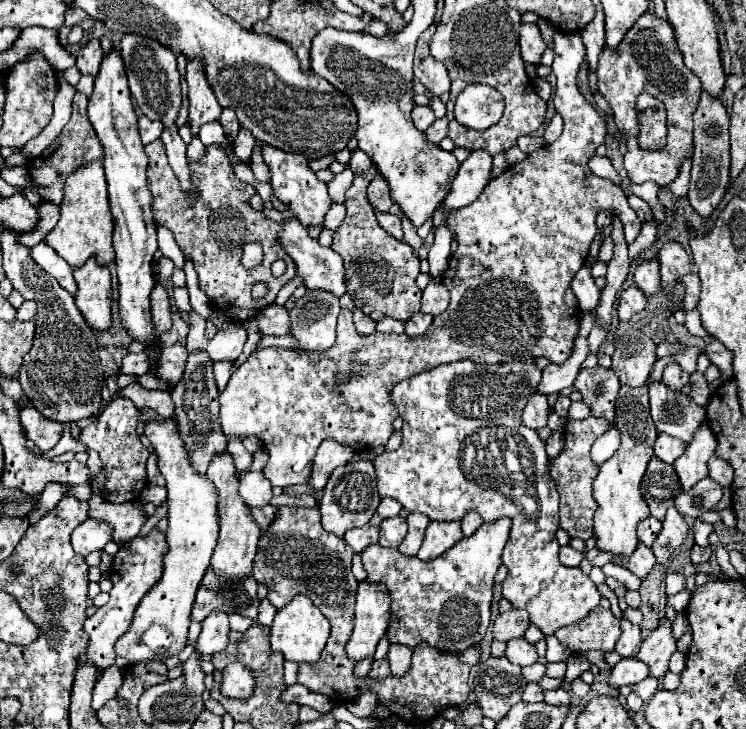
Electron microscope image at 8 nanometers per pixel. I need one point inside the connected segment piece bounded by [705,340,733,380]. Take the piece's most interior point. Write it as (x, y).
(715, 352)

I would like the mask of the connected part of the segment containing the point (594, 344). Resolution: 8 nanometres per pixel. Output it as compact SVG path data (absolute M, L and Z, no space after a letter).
M595 320L593 330L591 330L589 338L587 338L587 342L589 342L589 352L591 352L591 354L597 354L597 352L599 352L599 348L601 348L605 336L607 336L607 332L605 332L605 330L597 324L597 320Z

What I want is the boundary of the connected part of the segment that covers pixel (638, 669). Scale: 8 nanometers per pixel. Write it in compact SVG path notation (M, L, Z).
M623 658L617 666L613 666L609 684L613 688L621 688L625 684L637 684L637 682L641 682L647 676L649 676L647 664L643 664L637 658Z

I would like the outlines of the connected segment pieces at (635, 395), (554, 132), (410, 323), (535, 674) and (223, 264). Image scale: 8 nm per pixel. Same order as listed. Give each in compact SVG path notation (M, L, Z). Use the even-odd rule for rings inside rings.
M621 386L619 396L615 400L615 426L621 434L621 446L617 452L601 464L599 476L593 482L593 494L599 504L595 518L593 518L593 532L597 536L597 546L605 552L631 556L637 548L637 522L649 516L647 502L641 498L641 478L647 470L649 460L653 458L653 442L657 438L655 424L649 414L649 394L647 386L627 388Z
M555 114L555 116L553 116L553 120L549 122L549 126L547 126L545 134L543 134L543 140L545 140L545 142L555 142L555 140L559 138L561 130L563 130L563 120L561 120L561 116L559 116L559 114Z
M419 312L419 314L415 314L411 320L407 320L407 324L405 324L405 334L411 336L411 338L419 338L419 336L423 336L423 334L429 330L431 322L433 322L433 316Z
M531 664L531 666L525 666L523 668L523 676L527 682L539 682L543 676L545 676L545 664Z
M225 138L225 144L211 144L205 146L205 156L197 162L189 162L191 168L191 184L195 184L195 190L199 196L195 198L195 204L187 204L187 192L179 188L179 178L175 176L173 168L167 164L165 156L165 144L161 140L155 140L145 146L145 154L149 158L147 168L147 184L153 194L153 216L159 226L165 226L173 232L181 252L185 252L197 274L199 274L199 286L209 296L209 300L225 310L227 318L233 322L245 322L247 318L253 318L259 310L275 302L277 292L283 284L287 284L295 276L295 262L279 244L275 244L275 236L279 236L279 222L269 220L265 214L259 214L249 206L249 198L255 192L255 186L239 180L233 170L233 154L225 150L225 146L233 146L233 140ZM249 242L263 244L265 258L259 268L247 270L241 266L241 254L243 246ZM283 258L287 262L287 270L283 276L275 278L271 274L271 264L275 260ZM257 282L267 284L267 294L261 300L251 298L251 290Z

